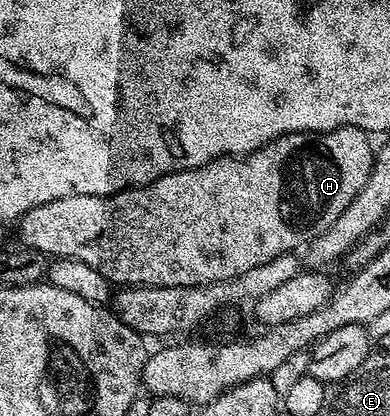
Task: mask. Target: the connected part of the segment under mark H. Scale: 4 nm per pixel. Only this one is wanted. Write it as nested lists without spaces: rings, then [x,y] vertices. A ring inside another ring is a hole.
[[[339,127],[333,131],[295,131],[289,135],[279,135],[277,139],[270,140],[266,145],[262,145],[257,151],[252,151],[249,155],[223,155],[221,159],[211,159],[206,165],[201,167],[191,167],[185,171],[172,171],[168,175],[158,177],[152,183],[146,183],[142,187],[127,187],[125,191],[115,191],[113,195],[71,195],[70,197],[58,197],[58,201],[50,201],[46,205],[38,205],[34,209],[30,209],[26,214],[21,215],[18,220],[20,226],[20,243],[25,247],[32,248],[33,251],[41,251],[45,257],[55,257],[58,259],[77,259],[78,261],[86,261],[86,265],[91,267],[99,267],[106,269],[106,274],[113,284],[127,285],[130,287],[196,287],[200,283],[217,283],[219,279],[233,279],[239,275],[244,275],[248,269],[254,269],[256,265],[266,265],[268,261],[274,261],[279,255],[289,254],[292,247],[303,248],[305,244],[316,238],[317,235],[330,229],[330,225],[334,225],[334,221],[338,221],[338,217],[342,217],[342,213],[346,209],[346,205],[350,205],[358,197],[358,193],[362,193],[362,185],[366,185],[366,181],[372,172],[372,161],[374,158],[374,143],[370,140],[369,132],[358,129],[357,127]]]

